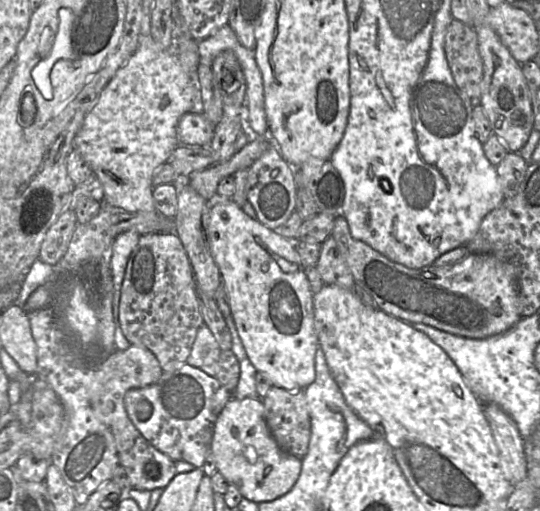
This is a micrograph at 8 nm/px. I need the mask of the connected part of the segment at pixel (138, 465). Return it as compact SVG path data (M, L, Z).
M130 345L126 350L115 350L98 367L98 382L102 384L102 393L94 402L94 412L101 422L103 422L113 434L119 465L123 466L130 476L130 486L138 490L153 490L155 488L165 488L173 477L177 474L175 462L166 454L155 448L134 426L124 406L125 393L133 388L143 388L156 383L161 377L161 369L157 358L148 349L136 345Z

